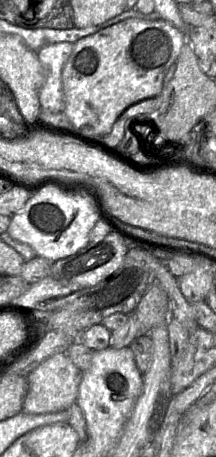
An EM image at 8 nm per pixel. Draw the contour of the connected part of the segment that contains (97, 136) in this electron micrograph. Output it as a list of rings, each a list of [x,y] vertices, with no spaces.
[[[129,18],[123,20],[119,23],[101,29],[99,32],[93,35],[80,39],[74,44],[73,52],[67,60],[62,71],[64,92],[63,112],[68,117],[69,121],[73,126],[70,128],[83,134],[84,136],[88,137],[93,141],[104,141],[102,137],[110,133],[116,120],[127,108],[138,102],[154,98],[161,94],[164,86],[164,78],[166,76],[166,73],[168,72],[168,69],[171,67],[171,65],[173,65],[177,61],[181,49],[186,42],[187,36],[182,31],[162,19],[146,20],[137,18]]]

